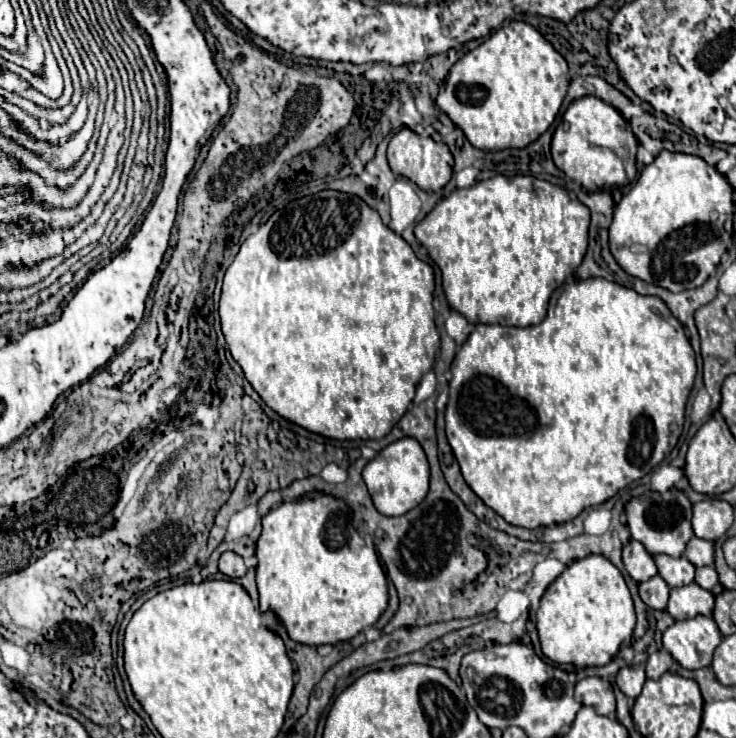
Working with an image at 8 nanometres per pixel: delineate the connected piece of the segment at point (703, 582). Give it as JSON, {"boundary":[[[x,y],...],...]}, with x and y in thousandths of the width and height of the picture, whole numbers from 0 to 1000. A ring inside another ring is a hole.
{"boundary":[[[970,767],[946,770],[946,789],[948,789],[954,797],[967,799],[967,797],[976,791],[976,775],[970,772]]]}

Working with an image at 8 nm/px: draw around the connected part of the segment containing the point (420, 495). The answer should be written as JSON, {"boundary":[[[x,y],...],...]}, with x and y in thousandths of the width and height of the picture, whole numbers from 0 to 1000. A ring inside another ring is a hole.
{"boundary":[[[546,593],[524,604],[519,612],[514,612],[514,618],[497,629],[492,648],[516,696],[549,699],[552,694],[557,694],[557,688],[565,688],[579,675],[584,653],[584,631],[568,596]]]}

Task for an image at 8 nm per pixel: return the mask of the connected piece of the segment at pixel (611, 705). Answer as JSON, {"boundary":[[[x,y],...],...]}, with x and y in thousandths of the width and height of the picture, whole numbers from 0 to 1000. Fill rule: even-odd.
{"boundary":[[[791,919],[783,927],[783,949],[793,957],[807,959],[818,970],[834,970],[837,965],[832,930],[821,919]]]}

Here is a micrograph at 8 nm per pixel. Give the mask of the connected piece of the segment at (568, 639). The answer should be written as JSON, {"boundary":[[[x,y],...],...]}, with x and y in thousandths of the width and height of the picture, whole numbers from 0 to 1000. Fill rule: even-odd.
{"boundary":[[[813,751],[780,759],[742,799],[728,829],[728,854],[739,889],[788,905],[826,900],[842,875],[856,873],[861,846],[861,816],[845,775]]]}

